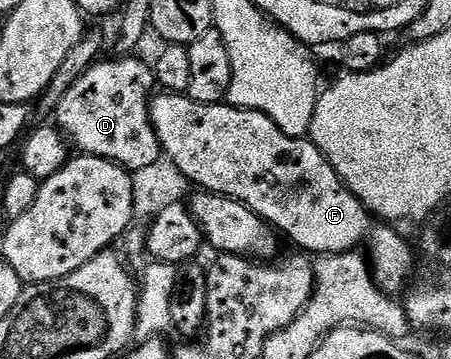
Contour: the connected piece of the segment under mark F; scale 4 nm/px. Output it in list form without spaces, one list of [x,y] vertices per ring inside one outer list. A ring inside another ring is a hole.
[[[160,93],[153,98],[151,104],[152,124],[163,154],[172,158],[177,172],[183,178],[185,175],[190,182],[197,183],[201,192],[224,195],[227,199],[246,205],[281,236],[284,234],[290,242],[297,243],[301,252],[316,257],[355,252],[360,247],[359,243],[369,234],[366,255],[377,287],[393,297],[399,296],[399,291],[404,293],[409,290],[408,282],[416,271],[416,259],[418,260],[413,244],[411,247],[392,225],[380,225],[384,227],[376,227],[372,231],[374,219],[368,208],[340,180],[330,161],[326,161],[324,154],[312,144],[311,138],[290,137],[282,133],[282,129],[278,129],[278,125],[270,121],[270,117],[257,111],[233,107],[227,102],[199,103],[189,99],[184,93]]]

